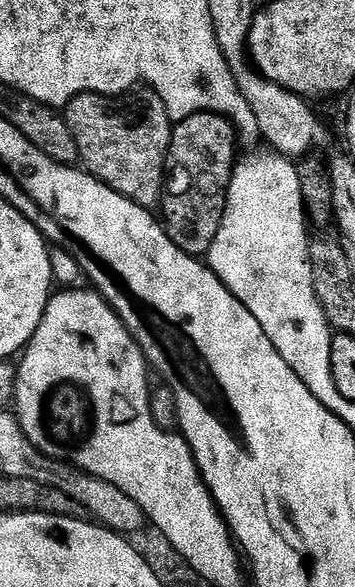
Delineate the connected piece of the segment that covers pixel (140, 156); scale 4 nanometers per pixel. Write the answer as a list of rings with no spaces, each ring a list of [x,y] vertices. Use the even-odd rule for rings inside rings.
[[[147,88],[122,96],[82,94],[67,103],[65,117],[73,140],[77,140],[82,169],[139,206],[160,205],[173,123],[154,90]]]

